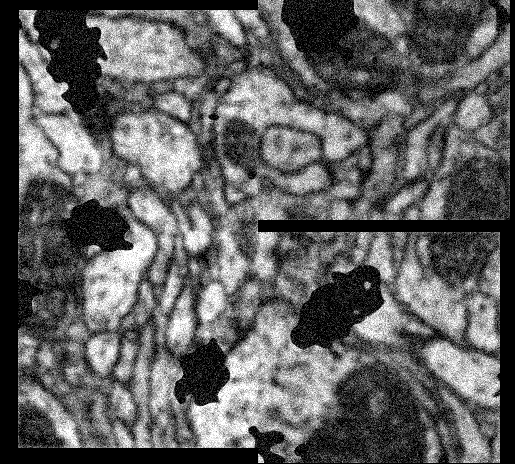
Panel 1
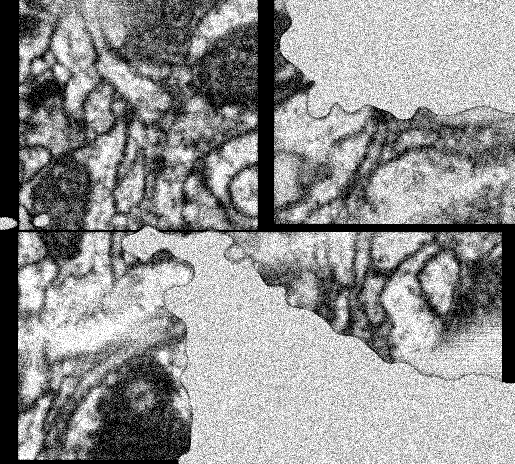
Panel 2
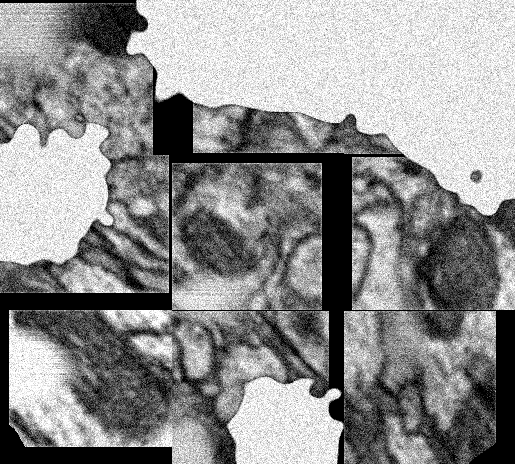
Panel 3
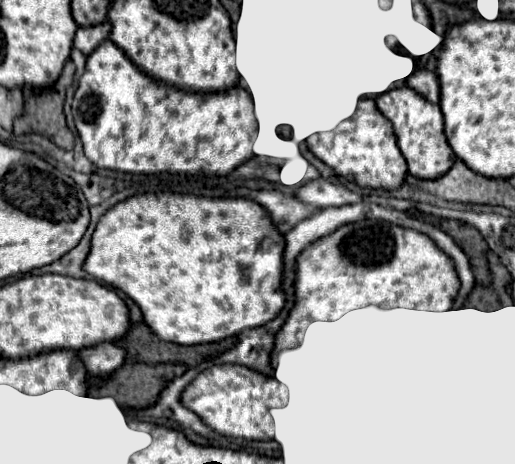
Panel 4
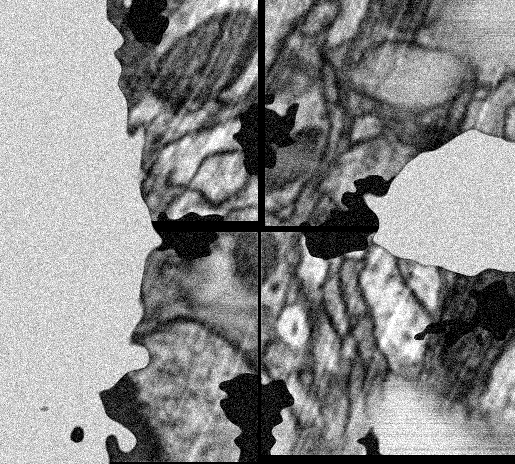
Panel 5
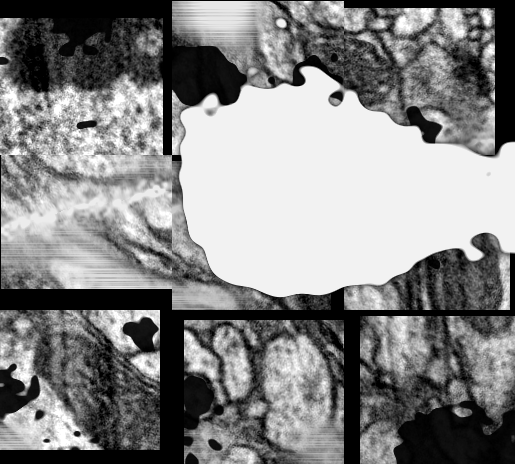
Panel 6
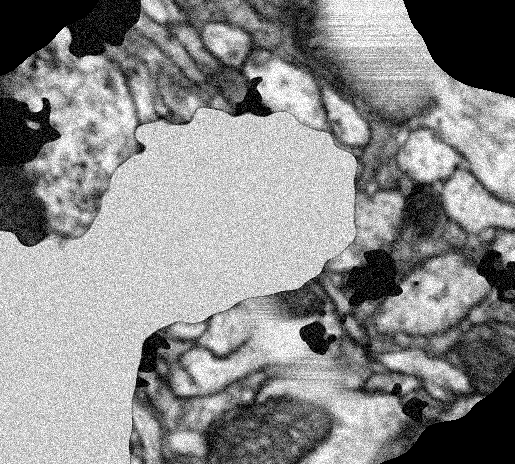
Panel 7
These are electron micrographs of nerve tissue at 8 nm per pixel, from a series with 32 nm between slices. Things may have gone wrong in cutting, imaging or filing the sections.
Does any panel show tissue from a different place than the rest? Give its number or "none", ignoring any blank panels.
4

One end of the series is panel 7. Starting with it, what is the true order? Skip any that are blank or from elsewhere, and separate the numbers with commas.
7, 5, 1, 6, 3, 2

